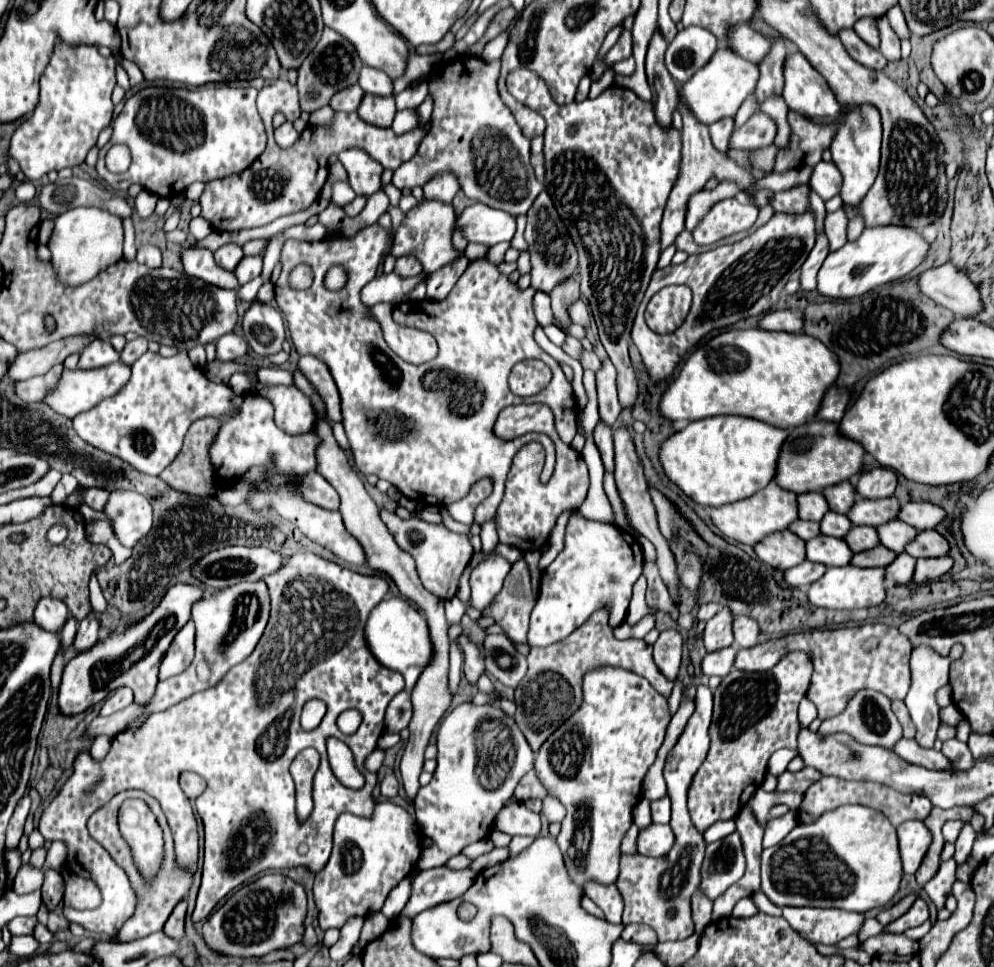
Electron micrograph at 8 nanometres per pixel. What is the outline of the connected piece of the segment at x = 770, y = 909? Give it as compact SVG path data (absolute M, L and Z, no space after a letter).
M756 891L754 895L752 895L752 899L756 901L756 905L758 905L758 909L762 911L762 913L766 913L766 915L774 915L774 917L780 917L780 907L776 907L762 891Z

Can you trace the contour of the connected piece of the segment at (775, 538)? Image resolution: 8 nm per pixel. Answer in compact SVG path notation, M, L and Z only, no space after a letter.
M778 531L764 537L758 545L754 545L754 551L764 563L782 571L806 561L804 539L792 535L792 531Z

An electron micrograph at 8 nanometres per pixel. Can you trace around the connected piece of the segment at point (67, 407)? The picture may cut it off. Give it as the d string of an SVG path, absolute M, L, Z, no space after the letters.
M122 361L118 363L112 363L112 365L106 365L106 367L100 367L100 369L90 369L90 371L82 371L82 369L76 369L76 371L64 371L58 387L54 389L54 393L50 393L44 401L60 415L66 415L70 419L74 419L76 415L96 407L96 403L116 395L116 391L120 391L120 387L124 387L124 383L128 383L130 379L130 367L126 367Z

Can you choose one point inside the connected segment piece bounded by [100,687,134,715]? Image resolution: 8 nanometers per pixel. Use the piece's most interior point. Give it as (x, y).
(122, 697)

